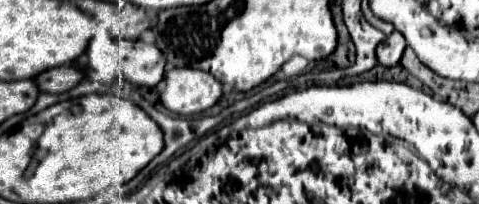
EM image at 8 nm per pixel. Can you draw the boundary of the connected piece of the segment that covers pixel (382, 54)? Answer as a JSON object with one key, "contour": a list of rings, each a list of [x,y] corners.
{"contour":[[[393,31],[379,47],[377,47],[377,59],[381,65],[385,67],[393,67],[399,63],[403,51],[407,47],[407,41],[405,37],[399,33],[399,31]]]}

